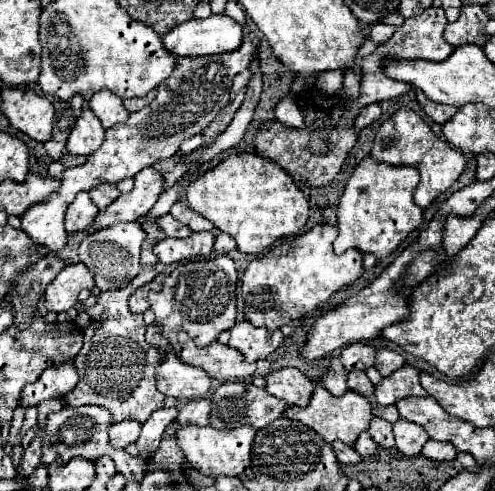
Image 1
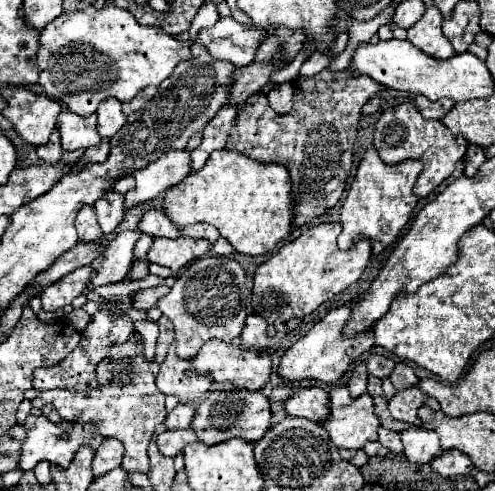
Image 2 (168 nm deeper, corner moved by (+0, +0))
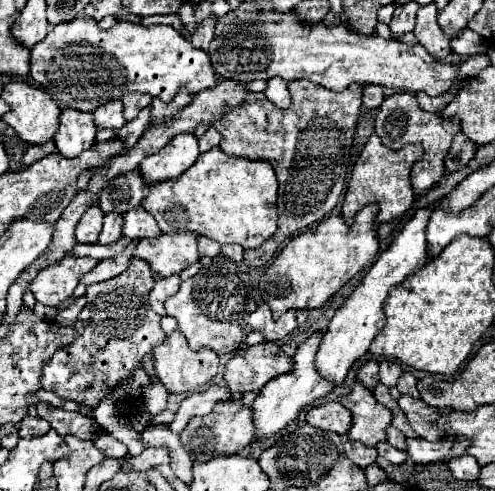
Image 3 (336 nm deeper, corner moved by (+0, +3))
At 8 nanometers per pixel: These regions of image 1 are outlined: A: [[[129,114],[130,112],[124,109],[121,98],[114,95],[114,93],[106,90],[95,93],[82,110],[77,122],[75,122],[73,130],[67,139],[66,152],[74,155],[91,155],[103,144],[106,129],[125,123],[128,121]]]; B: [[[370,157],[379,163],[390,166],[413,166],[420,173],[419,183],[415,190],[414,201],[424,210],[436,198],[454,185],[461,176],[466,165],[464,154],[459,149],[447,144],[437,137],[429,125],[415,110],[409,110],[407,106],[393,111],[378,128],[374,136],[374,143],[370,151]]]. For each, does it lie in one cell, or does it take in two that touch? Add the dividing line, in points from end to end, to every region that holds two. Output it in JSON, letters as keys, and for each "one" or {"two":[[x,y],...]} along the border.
{"A":{"two":[[86,106],[98,118],[105,130]]},"B":"one"}

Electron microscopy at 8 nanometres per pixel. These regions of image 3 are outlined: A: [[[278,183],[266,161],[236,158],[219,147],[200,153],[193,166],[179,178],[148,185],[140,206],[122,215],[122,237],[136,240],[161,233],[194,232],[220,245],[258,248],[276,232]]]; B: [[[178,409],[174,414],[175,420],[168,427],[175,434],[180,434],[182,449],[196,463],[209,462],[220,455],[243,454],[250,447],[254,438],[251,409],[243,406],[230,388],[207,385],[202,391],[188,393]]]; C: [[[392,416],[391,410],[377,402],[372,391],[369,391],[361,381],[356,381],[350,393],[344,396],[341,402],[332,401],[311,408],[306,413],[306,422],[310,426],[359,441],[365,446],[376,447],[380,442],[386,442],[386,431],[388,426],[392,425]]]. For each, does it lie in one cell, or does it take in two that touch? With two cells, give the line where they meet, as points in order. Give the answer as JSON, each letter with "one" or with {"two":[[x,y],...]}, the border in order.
{"A":{"two":[[140,206],[142,205],[154,217],[156,225],[162,232]]},"B":{"two":[[235,398],[221,401],[209,413],[201,416],[194,415],[186,423],[180,435]]},"C":{"two":[[340,402],[349,410],[352,416],[352,423],[345,436]]}}

